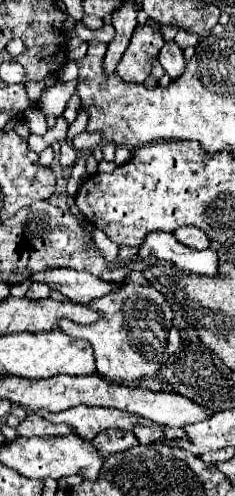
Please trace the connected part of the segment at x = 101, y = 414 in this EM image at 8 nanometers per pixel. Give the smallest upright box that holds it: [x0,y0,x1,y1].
[36,405,160,441]

